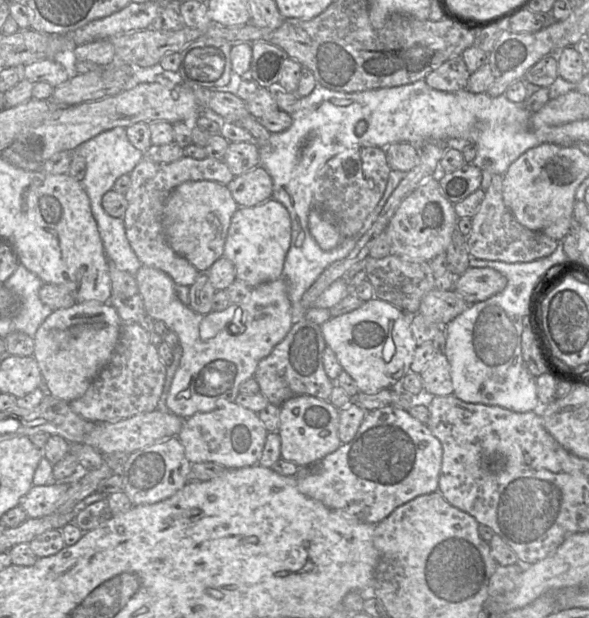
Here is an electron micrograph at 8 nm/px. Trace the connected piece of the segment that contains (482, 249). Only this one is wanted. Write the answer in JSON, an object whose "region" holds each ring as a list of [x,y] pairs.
{"region":[[[494,175],[476,215],[471,219],[471,232],[467,236],[467,246],[471,257],[505,263],[531,262],[550,256],[558,242],[542,232],[532,231],[521,225],[503,201],[503,176]]]}

